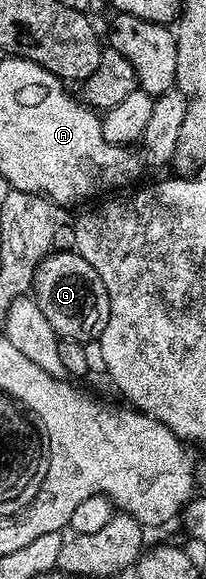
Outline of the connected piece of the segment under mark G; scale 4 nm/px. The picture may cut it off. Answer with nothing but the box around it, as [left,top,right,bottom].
[32,249,110,344]

